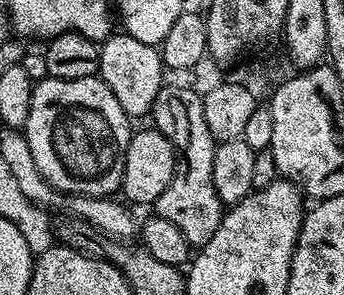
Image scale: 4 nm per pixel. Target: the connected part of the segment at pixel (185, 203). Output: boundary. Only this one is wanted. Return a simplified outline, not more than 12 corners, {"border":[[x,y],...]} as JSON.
{"border":[[162,86],[152,126],[177,172],[155,213],[200,249],[219,229],[217,143],[202,96]]}

